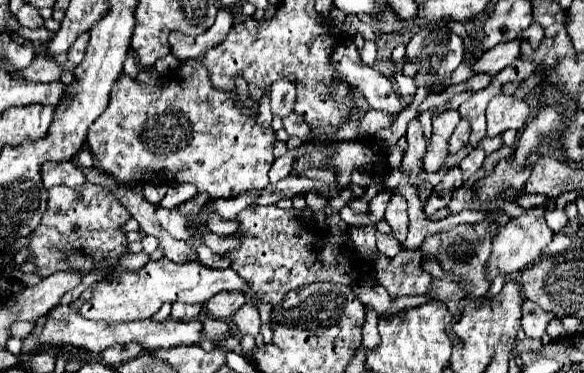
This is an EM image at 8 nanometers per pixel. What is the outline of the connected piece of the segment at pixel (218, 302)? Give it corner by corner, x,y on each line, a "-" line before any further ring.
223,291
223,293
217,293
213,295
213,299
209,299
203,309
209,317
213,319
231,319
231,315
237,313
237,309
241,305
245,305
247,299
245,295
241,293
229,293
229,291

